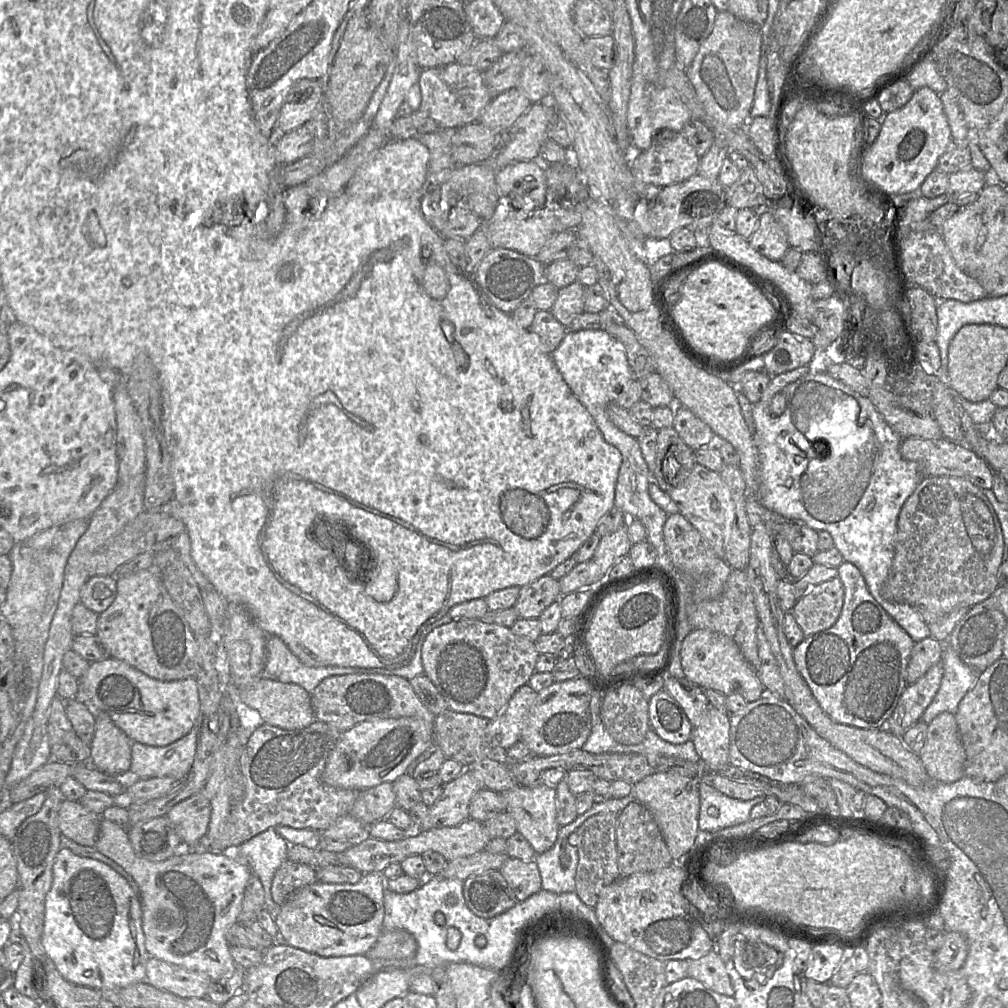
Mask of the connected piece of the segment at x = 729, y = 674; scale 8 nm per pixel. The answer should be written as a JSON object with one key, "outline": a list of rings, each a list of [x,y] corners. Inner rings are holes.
{"outline":[[[709,629],[692,630],[682,642],[680,658],[685,677],[700,688],[709,688],[725,696],[739,694],[748,703],[767,693],[757,671],[744,658],[738,645],[721,633]]]}

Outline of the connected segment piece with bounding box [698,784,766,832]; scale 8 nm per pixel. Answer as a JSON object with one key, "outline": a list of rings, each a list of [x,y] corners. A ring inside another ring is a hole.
{"outline":[[[699,784],[699,796],[699,830],[704,832],[717,832],[747,822],[752,808],[766,798],[734,799],[705,784]]]}

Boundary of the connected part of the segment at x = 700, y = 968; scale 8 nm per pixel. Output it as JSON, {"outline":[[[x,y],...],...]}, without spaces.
{"outline":[[[710,950],[707,955],[699,959],[686,960],[689,961],[688,973],[690,977],[697,979],[719,994],[734,996],[733,985],[719,953]]]}

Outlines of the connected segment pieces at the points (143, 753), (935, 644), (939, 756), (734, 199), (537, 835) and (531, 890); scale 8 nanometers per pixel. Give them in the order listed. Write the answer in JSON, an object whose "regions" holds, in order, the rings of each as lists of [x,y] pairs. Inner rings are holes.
{"regions":[[[[197,727],[167,746],[132,742],[129,772],[140,779],[172,777],[183,781],[192,768],[196,750]]],[[[932,637],[914,644],[907,665],[908,685],[916,683],[941,658],[943,645]]],[[[942,712],[931,721],[919,757],[928,775],[940,783],[951,784],[964,776],[965,750],[954,714]]],[[[753,167],[743,169],[739,179],[726,188],[727,205],[739,209],[765,209],[768,199]]],[[[540,782],[534,786],[518,785],[500,794],[505,801],[506,812],[516,821],[517,832],[525,837],[536,854],[542,854],[551,849],[560,829],[556,820],[556,788]]],[[[509,857],[499,869],[513,891],[517,902],[522,902],[542,889],[542,879],[535,861]]]]}

